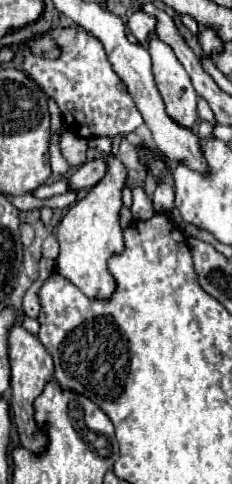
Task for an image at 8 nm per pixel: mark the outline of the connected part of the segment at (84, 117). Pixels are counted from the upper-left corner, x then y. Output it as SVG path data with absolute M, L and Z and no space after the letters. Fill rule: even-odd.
M54 27L40 35L50 37L56 43L56 47L60 49L60 57L56 59L38 57L32 53L30 45L24 43L20 47L24 55L22 69L40 85L40 89L48 97L52 97L58 103L62 111L62 121L68 131L84 139L118 135L122 137L136 131L143 124L142 115L136 111L136 105L130 93L124 89L124 83L112 71L100 41L96 41L84 29L76 27Z

